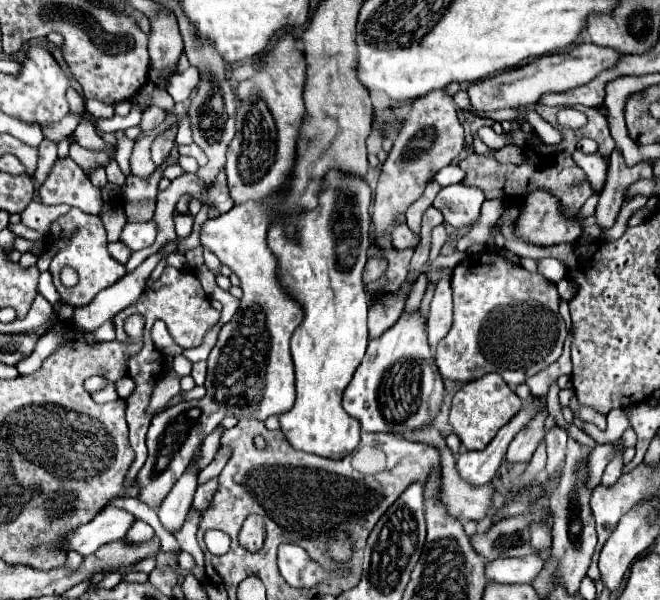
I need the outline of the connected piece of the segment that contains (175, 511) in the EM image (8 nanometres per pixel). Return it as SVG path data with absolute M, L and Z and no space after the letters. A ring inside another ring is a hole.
M196 450L190 466L178 478L178 482L174 484L174 488L170 490L170 494L164 498L162 506L158 508L160 522L164 524L164 528L168 532L174 532L174 530L182 528L182 522L184 522L184 518L186 518L190 506L192 506L194 492L196 492L196 486L198 486L198 470L194 470L192 464L198 456L200 456L200 450Z

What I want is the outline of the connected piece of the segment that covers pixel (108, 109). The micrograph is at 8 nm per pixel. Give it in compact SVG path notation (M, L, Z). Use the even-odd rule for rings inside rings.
M86 100L88 106L88 112L96 118L110 118L114 116L114 106L112 104L104 104L104 102L98 102L98 100Z

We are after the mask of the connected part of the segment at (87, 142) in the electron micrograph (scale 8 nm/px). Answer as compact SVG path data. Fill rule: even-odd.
M80 122L78 128L74 130L74 134L76 134L76 140L78 140L80 146L84 146L84 148L94 148L94 150L98 151L109 151L115 156L115 146L106 144L106 142L96 134L96 130L90 126L90 122Z

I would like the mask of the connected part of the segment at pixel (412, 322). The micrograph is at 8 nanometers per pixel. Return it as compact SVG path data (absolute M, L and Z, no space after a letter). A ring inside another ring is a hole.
M404 310L402 318L398 318L398 322L390 330L386 330L386 334L370 340L366 356L358 366L350 386L344 392L344 408L348 410L348 414L360 420L362 430L366 432L400 434L402 430L422 428L430 424L440 412L442 396L444 396L444 384L426 340L426 318L420 314L420 310L416 312Z

